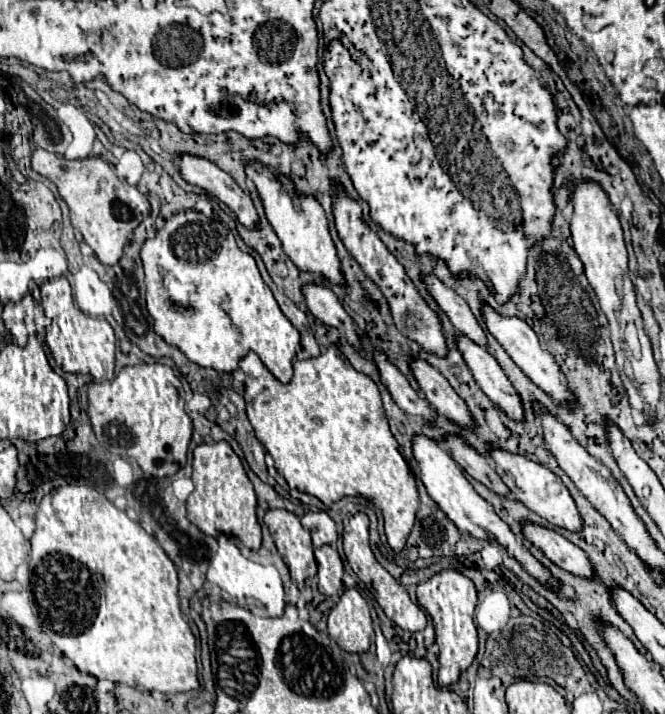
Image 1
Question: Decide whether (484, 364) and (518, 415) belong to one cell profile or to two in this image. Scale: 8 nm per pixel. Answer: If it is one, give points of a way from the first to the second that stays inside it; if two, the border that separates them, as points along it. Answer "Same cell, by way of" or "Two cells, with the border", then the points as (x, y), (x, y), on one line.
Same cell, by way of (488, 385)

